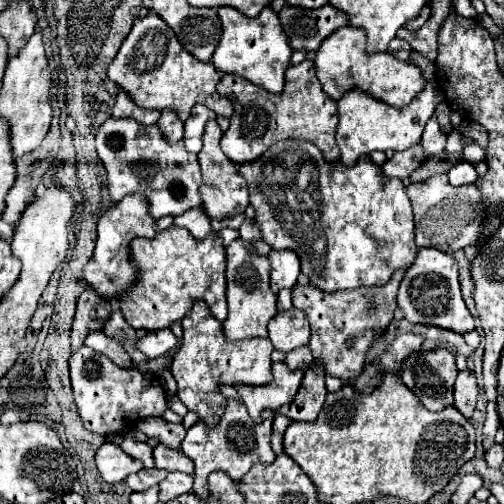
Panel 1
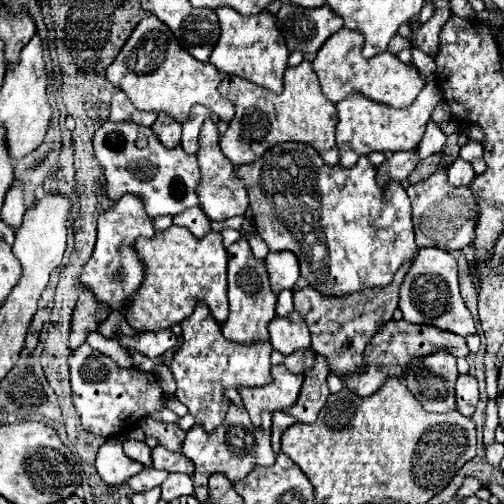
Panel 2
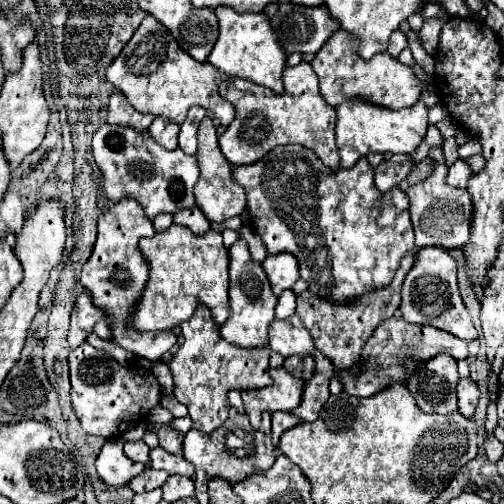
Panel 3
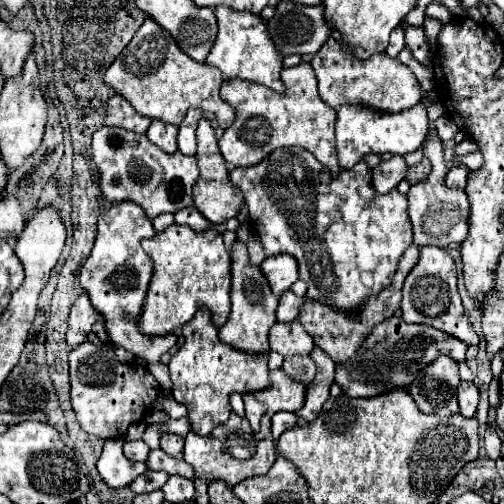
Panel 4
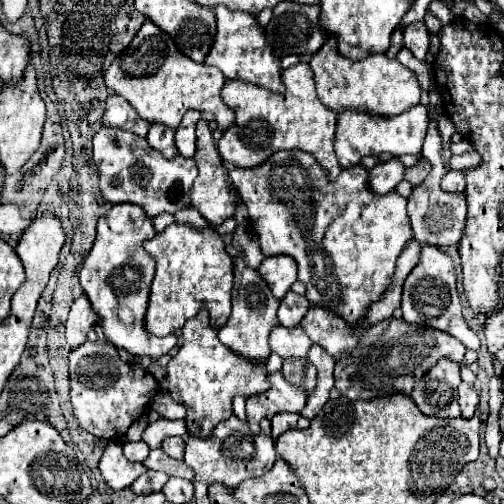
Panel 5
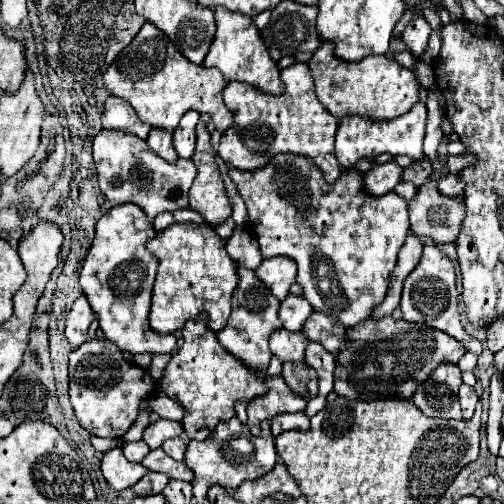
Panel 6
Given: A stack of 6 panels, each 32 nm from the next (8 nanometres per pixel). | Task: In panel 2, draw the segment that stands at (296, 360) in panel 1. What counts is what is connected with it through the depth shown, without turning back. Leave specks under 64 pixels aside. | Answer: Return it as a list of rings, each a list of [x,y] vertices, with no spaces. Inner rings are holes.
[[[310,350],[294,352],[294,354],[286,356],[286,360],[284,360],[284,366],[286,366],[292,374],[304,374],[304,376],[306,376],[306,372],[310,372],[312,364],[314,364],[314,354],[312,354]]]

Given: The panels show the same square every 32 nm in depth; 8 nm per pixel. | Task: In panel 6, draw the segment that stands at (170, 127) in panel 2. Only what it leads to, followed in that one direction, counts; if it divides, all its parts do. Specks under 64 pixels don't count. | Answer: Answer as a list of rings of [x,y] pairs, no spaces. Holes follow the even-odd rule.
[[[150,130],[150,136],[148,136],[146,142],[152,148],[152,152],[156,152],[162,160],[168,160],[168,162],[178,160],[176,150],[172,148],[172,132],[168,132],[168,130]]]

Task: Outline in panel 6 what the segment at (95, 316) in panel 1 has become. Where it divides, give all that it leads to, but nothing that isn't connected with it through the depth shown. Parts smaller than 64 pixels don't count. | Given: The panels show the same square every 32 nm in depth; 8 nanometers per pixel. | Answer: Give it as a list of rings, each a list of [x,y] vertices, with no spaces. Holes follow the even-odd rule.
[[[80,296],[66,318],[66,338],[72,344],[72,348],[78,348],[88,340],[88,328],[94,320],[94,312],[86,300],[86,296]]]

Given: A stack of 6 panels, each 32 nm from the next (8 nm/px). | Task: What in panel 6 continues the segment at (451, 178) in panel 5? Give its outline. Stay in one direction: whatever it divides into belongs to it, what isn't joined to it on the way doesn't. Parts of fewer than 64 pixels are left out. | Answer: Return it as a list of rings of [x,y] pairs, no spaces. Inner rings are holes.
[[[448,174],[448,176],[440,178],[438,188],[440,188],[440,194],[444,194],[444,196],[462,196],[464,182],[460,180],[458,174]]]

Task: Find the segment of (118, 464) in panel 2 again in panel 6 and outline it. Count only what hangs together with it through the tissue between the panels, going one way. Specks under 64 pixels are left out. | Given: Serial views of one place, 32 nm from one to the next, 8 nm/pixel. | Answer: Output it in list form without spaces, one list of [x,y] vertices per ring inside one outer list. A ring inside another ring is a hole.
[[[114,448],[104,454],[102,472],[112,488],[126,490],[126,488],[132,488],[148,470],[142,464],[128,462],[122,454],[122,448]]]

